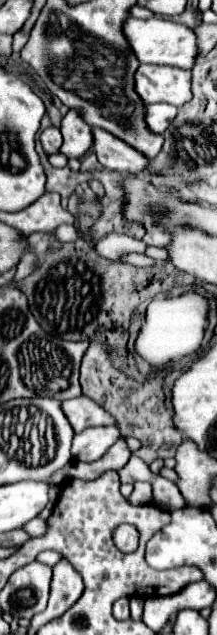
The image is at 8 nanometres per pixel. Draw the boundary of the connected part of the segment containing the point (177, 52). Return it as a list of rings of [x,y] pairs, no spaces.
[[[150,17],[150,19],[126,19],[122,27],[126,41],[130,43],[130,49],[134,51],[136,59],[140,63],[154,63],[154,65],[172,65],[172,67],[182,67],[182,69],[192,69],[194,67],[194,57],[196,57],[196,35],[194,29],[174,23],[170,19],[162,17]]]

